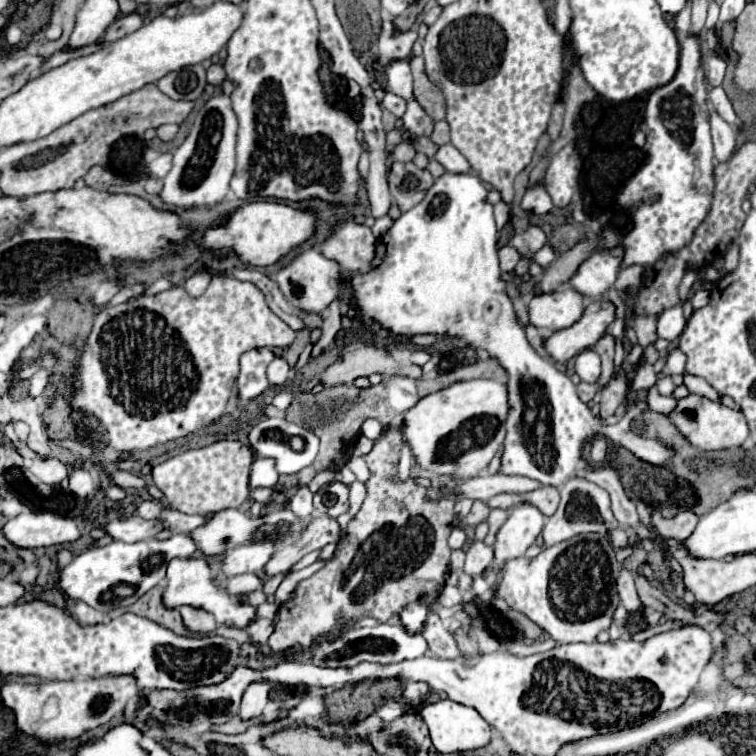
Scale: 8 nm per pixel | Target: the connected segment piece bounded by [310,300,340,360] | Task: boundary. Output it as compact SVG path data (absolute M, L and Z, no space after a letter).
M334 300L322 314L322 336L318 342L314 342L314 348L310 352L310 360L320 356L322 352L328 352L328 344L334 340L336 332L340 330L340 310L338 310L338 300Z

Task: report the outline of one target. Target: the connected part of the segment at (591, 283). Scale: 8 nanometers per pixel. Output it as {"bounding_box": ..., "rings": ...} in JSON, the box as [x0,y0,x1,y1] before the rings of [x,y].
{"bounding_box":[568,248,622,300],"rings":[[[622,248],[602,250],[602,254],[596,252],[588,260],[584,260],[584,264],[580,264],[576,274],[568,280],[568,284],[586,298],[602,300],[604,292],[610,290],[612,284],[616,282],[620,260],[622,260]]]}

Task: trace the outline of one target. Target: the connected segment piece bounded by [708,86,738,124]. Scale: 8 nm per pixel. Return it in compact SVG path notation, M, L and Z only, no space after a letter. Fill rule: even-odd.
M720 86L710 88L710 92L708 92L708 100L710 100L710 104L714 106L714 110L716 110L728 124L736 124L738 116L736 116L736 112L734 112L732 102L730 102L730 98L726 96L724 88L720 88Z

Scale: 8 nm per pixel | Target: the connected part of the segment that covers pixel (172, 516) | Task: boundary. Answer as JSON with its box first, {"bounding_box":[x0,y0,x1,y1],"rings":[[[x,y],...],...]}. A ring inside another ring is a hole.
{"bounding_box":[160,508,206,532],"rings":[[[162,508],[160,520],[162,520],[162,524],[164,524],[170,532],[192,532],[192,530],[198,528],[206,518],[204,518],[204,516],[190,516],[190,514],[172,510],[172,508]]]}

